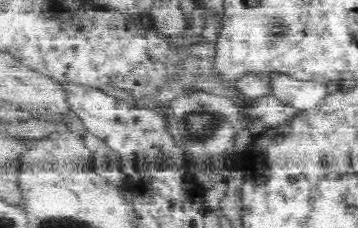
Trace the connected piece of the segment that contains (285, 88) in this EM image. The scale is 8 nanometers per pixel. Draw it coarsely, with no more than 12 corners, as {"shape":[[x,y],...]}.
{"shape":[[277,75],[272,93],[310,111],[323,106],[328,88]]}

